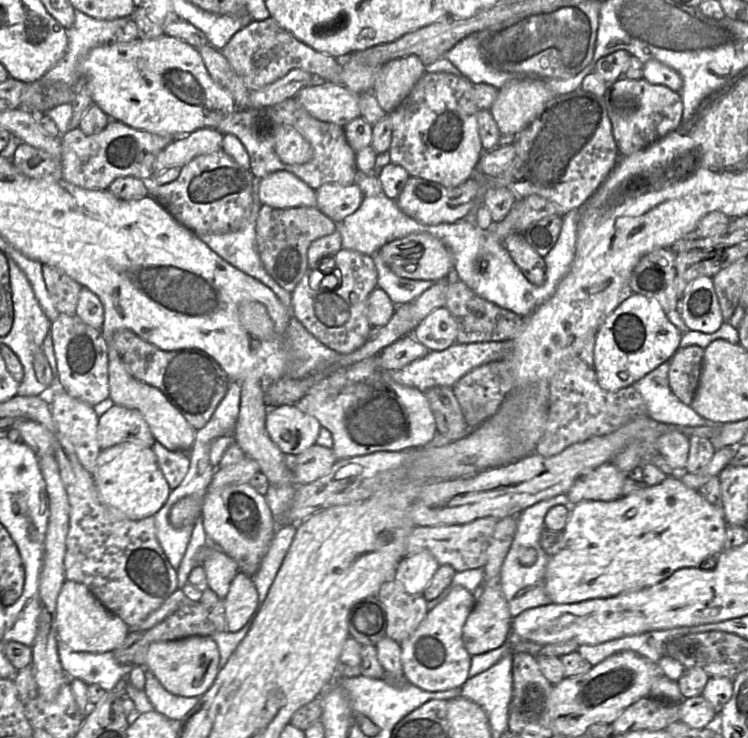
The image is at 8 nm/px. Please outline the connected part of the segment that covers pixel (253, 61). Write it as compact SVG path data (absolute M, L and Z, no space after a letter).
M271 18L252 21L236 32L220 51L250 91L275 82L293 69L311 73L315 77L315 82L341 84L342 67L338 58L314 50L296 39Z

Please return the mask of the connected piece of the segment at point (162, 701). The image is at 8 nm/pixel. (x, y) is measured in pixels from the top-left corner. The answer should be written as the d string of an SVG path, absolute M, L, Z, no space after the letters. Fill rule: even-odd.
M145 668L145 693L154 710L171 720L182 720L199 701L199 697L178 696L167 691L157 677Z

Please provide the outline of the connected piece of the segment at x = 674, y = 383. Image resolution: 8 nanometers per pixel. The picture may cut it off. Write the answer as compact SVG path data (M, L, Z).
M697 345L679 348L670 359L669 386L673 394L685 405L690 405L694 398L704 350Z

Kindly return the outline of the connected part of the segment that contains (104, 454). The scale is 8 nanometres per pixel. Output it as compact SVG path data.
M131 442L102 449L92 476L101 500L131 520L155 515L165 505L171 492L152 448Z

